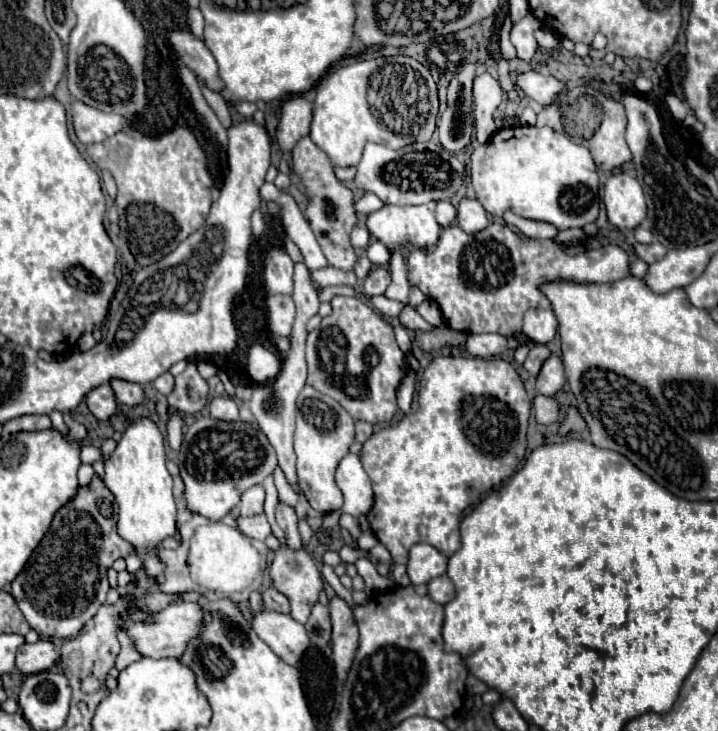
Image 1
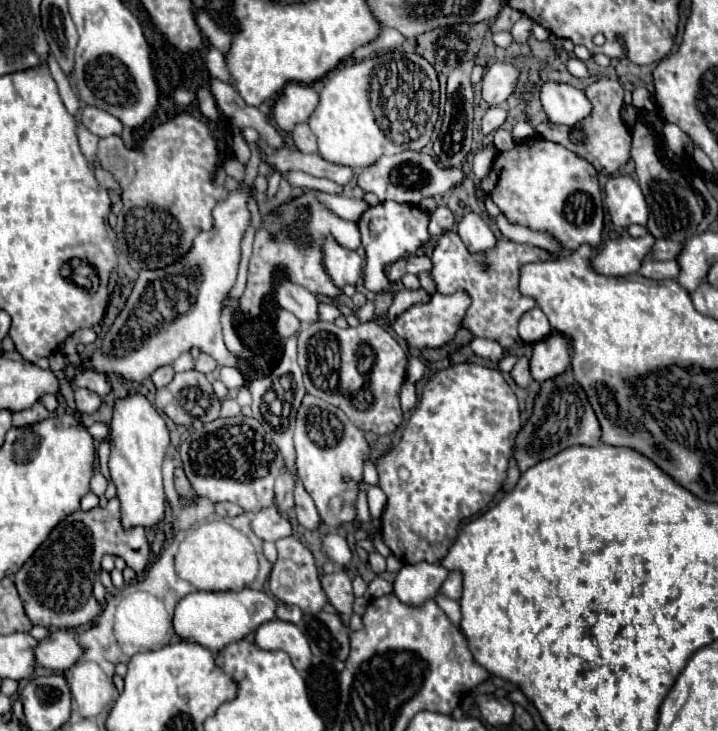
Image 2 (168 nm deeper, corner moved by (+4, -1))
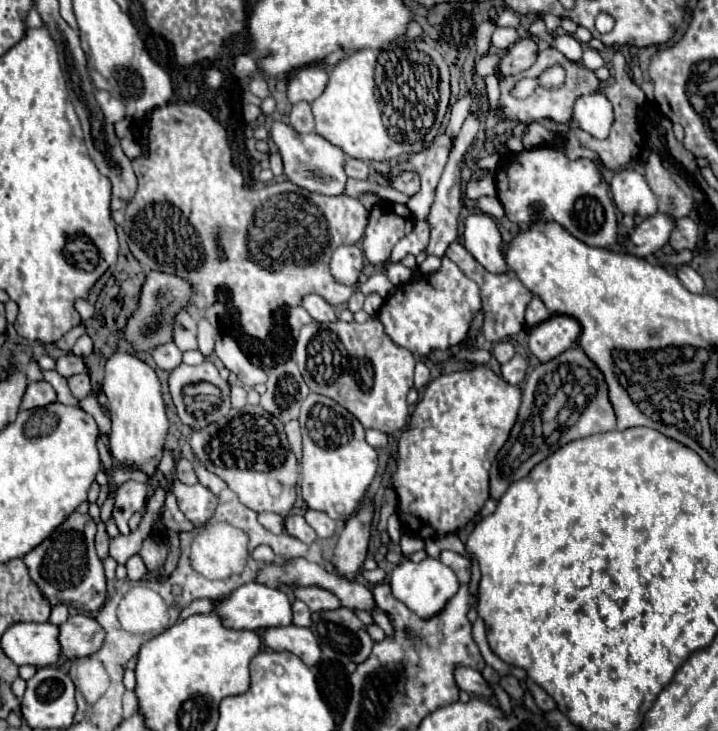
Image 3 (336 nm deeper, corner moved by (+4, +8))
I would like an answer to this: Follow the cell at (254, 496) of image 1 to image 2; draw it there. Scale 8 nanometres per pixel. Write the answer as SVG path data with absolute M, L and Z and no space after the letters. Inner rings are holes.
M215 503L215 513L221 517L235 517L235 515L241 515L243 509L235 503Z

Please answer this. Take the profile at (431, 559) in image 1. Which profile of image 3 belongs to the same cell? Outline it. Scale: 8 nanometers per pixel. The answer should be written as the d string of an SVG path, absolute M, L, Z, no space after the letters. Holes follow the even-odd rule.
M431 556L421 562L405 560L399 566L395 566L395 570L391 574L393 596L397 600L401 600L409 610L413 610L421 618L431 618L437 612L441 612L441 608L457 592L457 588L459 588L459 582L457 582L455 572L449 566L443 566L441 560L431 558Z

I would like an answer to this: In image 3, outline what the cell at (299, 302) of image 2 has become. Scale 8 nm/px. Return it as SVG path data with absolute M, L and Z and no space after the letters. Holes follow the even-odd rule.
M307 294L301 300L301 306L311 314L313 320L317 322L333 322L337 320L335 316L335 308L331 304L327 304L323 298L319 298L317 294Z

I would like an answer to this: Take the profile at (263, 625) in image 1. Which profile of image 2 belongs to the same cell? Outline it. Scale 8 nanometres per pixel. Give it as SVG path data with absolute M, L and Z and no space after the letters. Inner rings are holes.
M271 621L255 631L255 643L265 651L285 651L299 671L311 667L311 649L305 635L293 623Z

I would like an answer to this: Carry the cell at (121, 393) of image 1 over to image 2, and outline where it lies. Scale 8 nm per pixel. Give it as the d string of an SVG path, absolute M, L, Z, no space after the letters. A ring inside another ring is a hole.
M85 369L85 371L81 371L79 375L73 377L73 387L87 387L87 389L99 393L99 395L105 395L105 393L111 391L111 385L105 379L105 375L89 371L89 369Z

